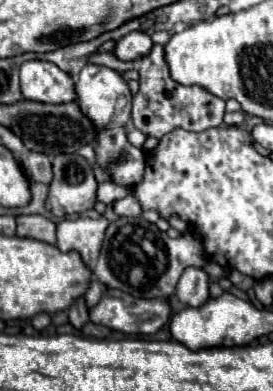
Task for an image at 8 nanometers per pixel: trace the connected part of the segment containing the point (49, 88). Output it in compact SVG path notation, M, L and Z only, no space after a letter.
M27 60L21 64L21 94L27 100L65 104L77 98L73 78L45 60Z

